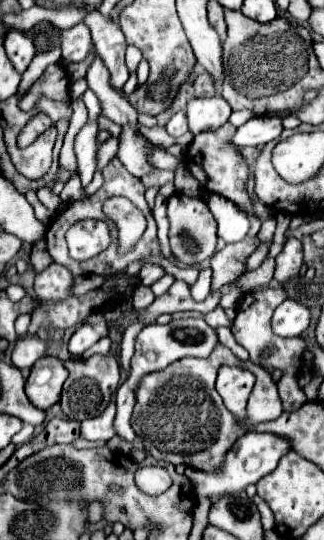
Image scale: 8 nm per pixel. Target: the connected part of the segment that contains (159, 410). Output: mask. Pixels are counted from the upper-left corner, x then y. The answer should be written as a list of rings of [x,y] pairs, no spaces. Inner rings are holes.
[[[216,348],[208,358],[184,358],[182,364],[152,372],[140,380],[132,428],[150,456],[196,470],[212,470],[224,460],[224,454],[244,432],[214,388],[216,372],[222,364],[240,366],[242,362],[230,348]]]

